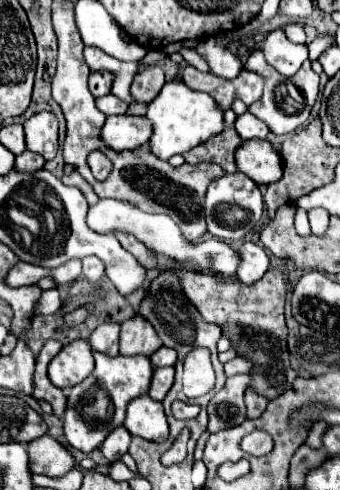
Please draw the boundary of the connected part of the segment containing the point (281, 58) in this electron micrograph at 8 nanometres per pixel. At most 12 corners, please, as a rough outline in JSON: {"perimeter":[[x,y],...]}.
{"perimeter":[[283,29],[265,37],[267,63],[293,77],[307,59],[307,45],[295,45]]}

